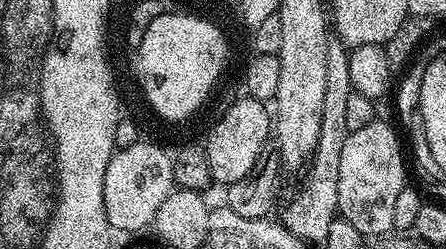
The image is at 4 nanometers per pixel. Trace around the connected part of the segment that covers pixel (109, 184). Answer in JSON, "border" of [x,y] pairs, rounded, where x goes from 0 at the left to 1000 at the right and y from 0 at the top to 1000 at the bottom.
{"border":[[[314,554],[298,586],[280,586],[249,614],[249,647],[235,683],[235,747],[231,751],[231,839],[240,863],[240,896],[267,932],[312,932],[318,916],[336,920],[348,896],[352,843],[361,843],[361,811],[379,795],[388,767],[392,719],[383,679],[386,614],[372,610],[357,578],[336,578],[330,554]]]}

